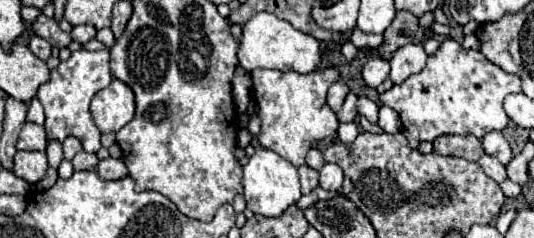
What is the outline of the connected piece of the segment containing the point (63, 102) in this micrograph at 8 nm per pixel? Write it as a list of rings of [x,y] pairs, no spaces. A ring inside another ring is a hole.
[[[73,51],[67,61],[61,61],[55,69],[51,69],[51,77],[37,89],[37,99],[45,107],[45,131],[49,139],[63,141],[69,135],[75,135],[83,141],[83,149],[95,153],[101,149],[99,129],[93,123],[89,103],[93,95],[105,89],[111,83],[109,71],[109,51]]]

